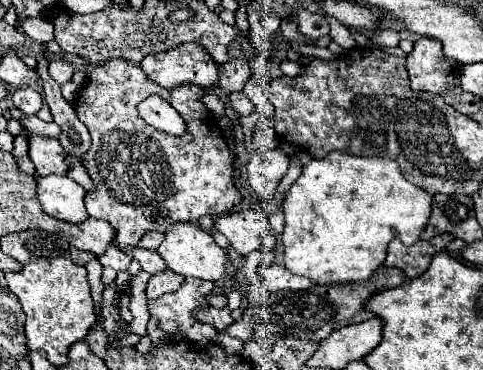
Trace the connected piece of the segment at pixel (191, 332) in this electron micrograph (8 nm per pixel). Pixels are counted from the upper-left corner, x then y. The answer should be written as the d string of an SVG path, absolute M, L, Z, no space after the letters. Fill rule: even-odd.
M184 279L180 289L166 293L154 301L148 301L150 315L158 319L158 325L166 333L180 331L186 339L196 343L214 343L218 331L212 325L198 323L192 317L196 307L206 307L206 295L212 293L214 283L202 279Z

